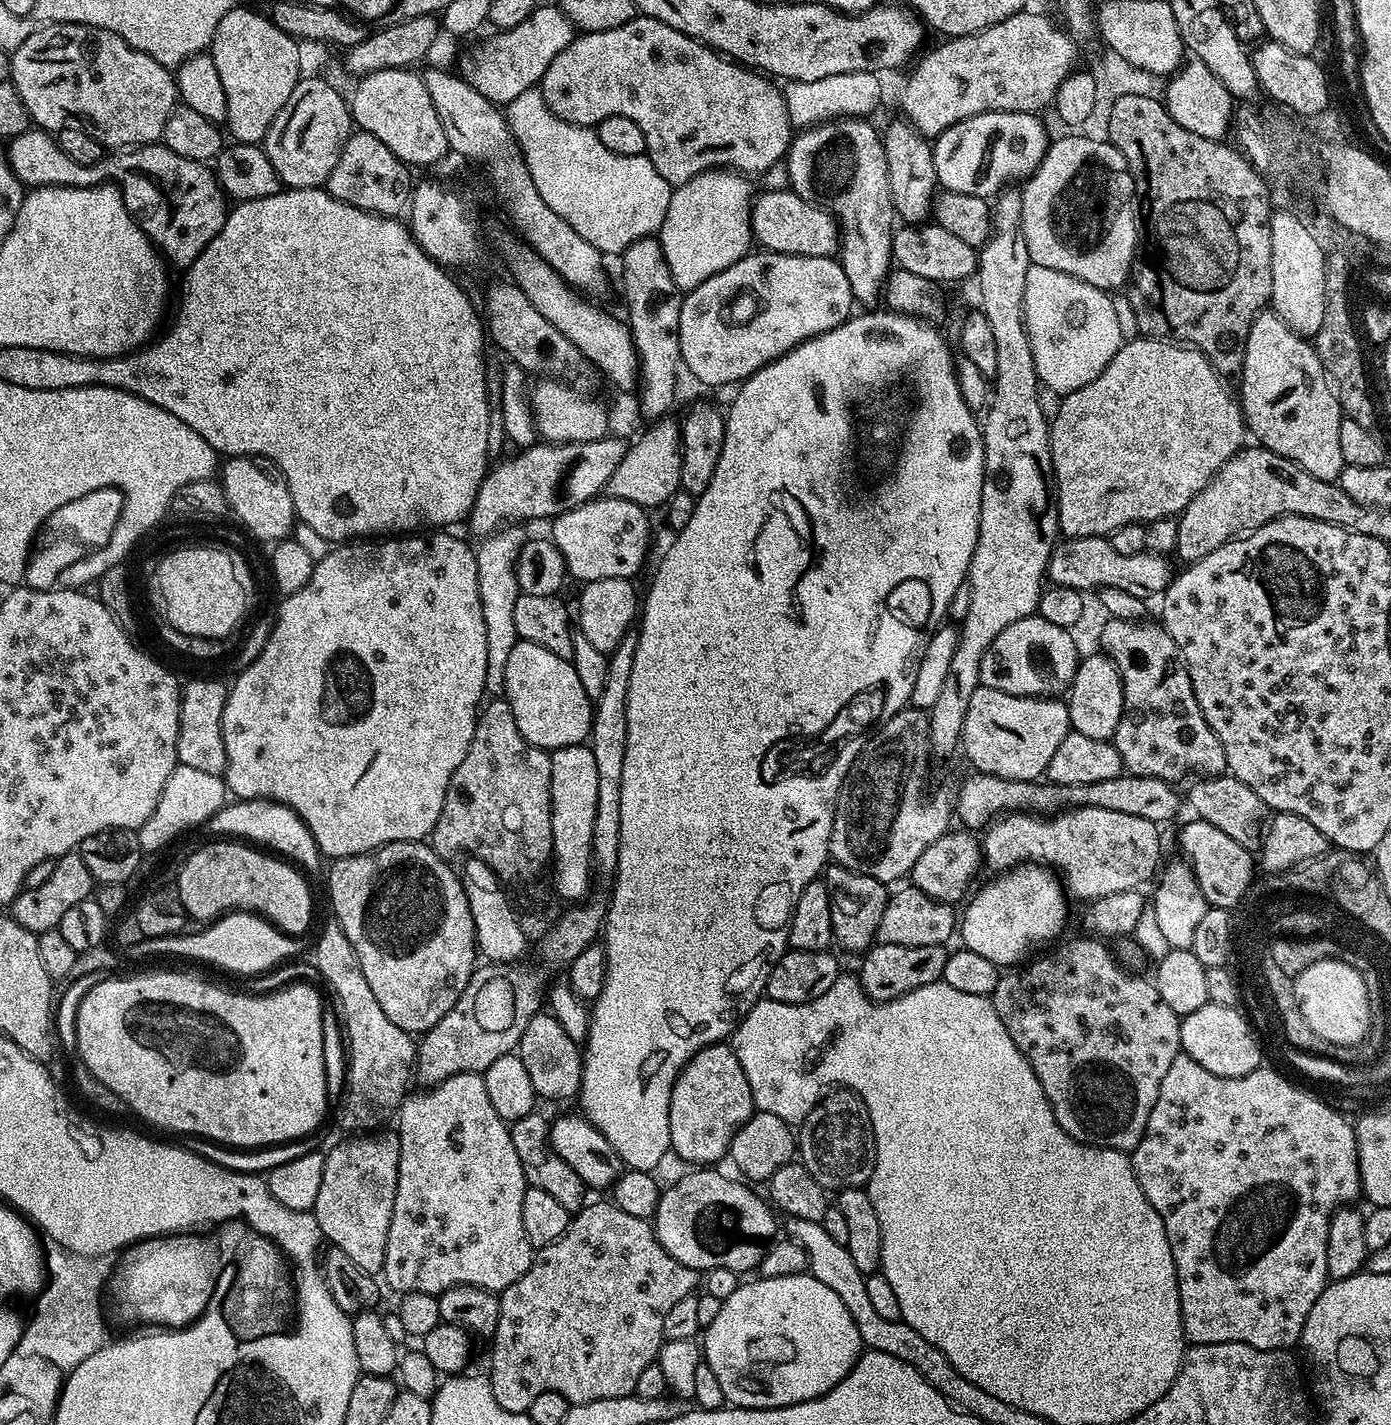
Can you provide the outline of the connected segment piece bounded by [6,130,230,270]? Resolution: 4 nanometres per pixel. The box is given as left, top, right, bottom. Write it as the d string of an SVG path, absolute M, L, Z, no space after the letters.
M29 130L11 137L7 141L6 151L8 161L14 170L20 183L29 189L45 188L46 186L72 186L74 188L89 188L95 184L102 184L108 181L115 182L124 199L126 210L135 220L136 225L150 237L152 243L162 253L169 265L177 264L180 270L187 270L206 250L206 246L222 230L230 211L229 201L220 183L216 180L215 171L208 164L194 162L190 158L182 158L182 154L174 154L174 150L165 148L163 143L145 144L125 150L119 156L98 160L94 164L79 164L70 162L67 154L54 142L54 138L43 130Z

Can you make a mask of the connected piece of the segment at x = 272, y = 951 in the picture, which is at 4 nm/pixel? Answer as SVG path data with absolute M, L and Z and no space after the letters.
M228 910L216 916L199 934L183 936L163 936L157 940L143 940L135 944L136 952L148 956L161 948L164 952L173 952L176 956L197 956L198 959L213 960L232 972L250 972L263 974L274 969L281 962L295 957L300 948L300 940L294 936L280 933L280 924L262 924L258 918L260 912L254 910Z

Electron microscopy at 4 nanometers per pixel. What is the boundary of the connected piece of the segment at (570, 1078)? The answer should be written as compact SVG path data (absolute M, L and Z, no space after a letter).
M541 1010L534 1018L530 1018L530 1022L526 1022L526 1030L522 1030L518 1045L518 1055L541 1101L568 1100L571 1096L573 1099L579 1093L584 1069L581 1045L572 1040L566 1030L562 1030L551 1011Z

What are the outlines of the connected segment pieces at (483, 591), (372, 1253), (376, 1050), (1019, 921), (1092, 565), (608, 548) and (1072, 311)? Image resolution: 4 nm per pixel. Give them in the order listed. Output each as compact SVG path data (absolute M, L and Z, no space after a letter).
M507 525L485 537L475 549L478 566L479 601L482 602L483 621L486 622L486 686L485 693L492 698L505 695L506 662L510 651L519 641L514 625L514 609L517 598L521 595L517 585L516 562L528 534L521 525Z
M390 1128L369 1136L372 1137L346 1140L327 1149L322 1185L312 1213L321 1237L327 1243L345 1251L364 1273L376 1276L383 1271L385 1264L386 1238L389 1237L394 1196L397 1194L401 1140L399 1133L393 1129L390 1131Z
M332 922L330 926L321 934L316 940L316 957L314 957L314 963L318 971L321 972L321 978L325 985L328 984L328 988L333 992L334 1003L337 1008L340 1009L340 1019L344 1021L344 1035L346 1037L346 1047L348 1049L348 1083L346 1085L346 1097L348 1096L348 1105L340 1112L340 1124L344 1128L372 1128L368 1130L376 1130L381 1126L387 1125L388 1119L397 1115L398 1109L401 1104L404 1103L406 1093L409 1091L408 1088L408 1076L413 1075L414 1065L416 1062L416 1049L418 1047L417 1041L413 1039L409 1033L402 1031L398 1026L394 1026L394 1022L390 1022L390 1018L386 1018L386 1013L382 1011L382 1005L379 1004L378 998L374 998L374 993L370 990L370 986L366 982L366 974L362 974L362 965L358 963L358 954L354 954L354 946L350 946L350 942L346 938L346 934L340 925Z
M1031 862L1017 865L994 879L996 880L980 889L976 897L974 894L967 901L968 909L964 916L962 912L958 920L958 936L964 939L961 940L963 947L974 950L974 954L982 954L982 958L987 958L990 962L1001 966L1020 966L1033 954L1051 945L1051 940L1063 930L1064 919L1068 916L1068 904L1064 901L1066 892L1059 875L1053 869Z
M1073 536L1061 539L1053 548L1046 576L1055 587L1079 590L1113 588L1141 598L1159 597L1168 589L1174 575L1174 568L1168 562L1168 556L1156 556L1147 550L1138 554L1118 554L1118 550L1114 550L1103 536Z
M601 495L595 500L588 500L582 506L571 508L551 521L550 539L558 546L562 558L568 567L571 579L587 582L602 578L622 578L627 580L635 577L635 572L644 564L648 556L648 539L652 536L652 528L648 525L649 513L639 504L623 500L617 496Z
M1032 264L1026 270L1024 290L1024 325L1034 354L1036 376L1045 389L1057 392L1057 397L1082 390L1118 354L1126 342L1116 304L1103 288L1095 288L1070 274Z

